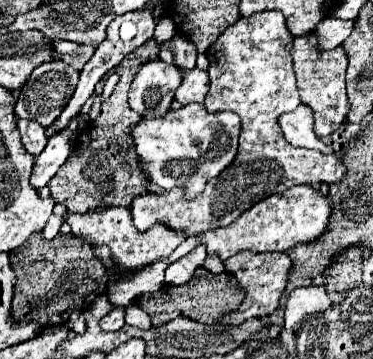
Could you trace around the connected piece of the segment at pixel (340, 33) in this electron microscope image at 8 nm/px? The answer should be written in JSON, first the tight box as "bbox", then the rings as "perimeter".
{"bbox":[315,17,353,51],"perimeter":[[[325,17],[323,21],[319,21],[319,25],[315,27],[315,37],[317,37],[317,49],[319,51],[331,51],[335,47],[339,47],[349,33],[353,31],[353,21],[341,21],[335,17]]]}

